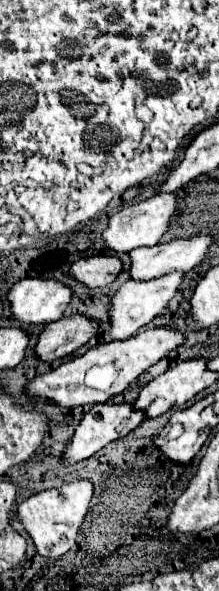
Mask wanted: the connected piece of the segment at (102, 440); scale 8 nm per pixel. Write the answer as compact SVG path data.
M104 402L104 404L92 406L92 408L84 414L80 426L76 428L76 432L74 432L74 436L72 436L72 440L70 440L68 448L66 448L66 452L64 452L64 456L62 456L64 462L66 462L66 464L74 464L74 462L80 462L80 460L90 458L90 456L96 454L100 448L108 446L110 442L114 442L114 440L126 436L126 434L132 432L136 426L140 426L140 422L144 420L144 416L146 416L146 414L144 414L142 410L136 410L136 408L134 408L134 402L120 402L120 404L116 404L116 402L110 402L110 404Z

